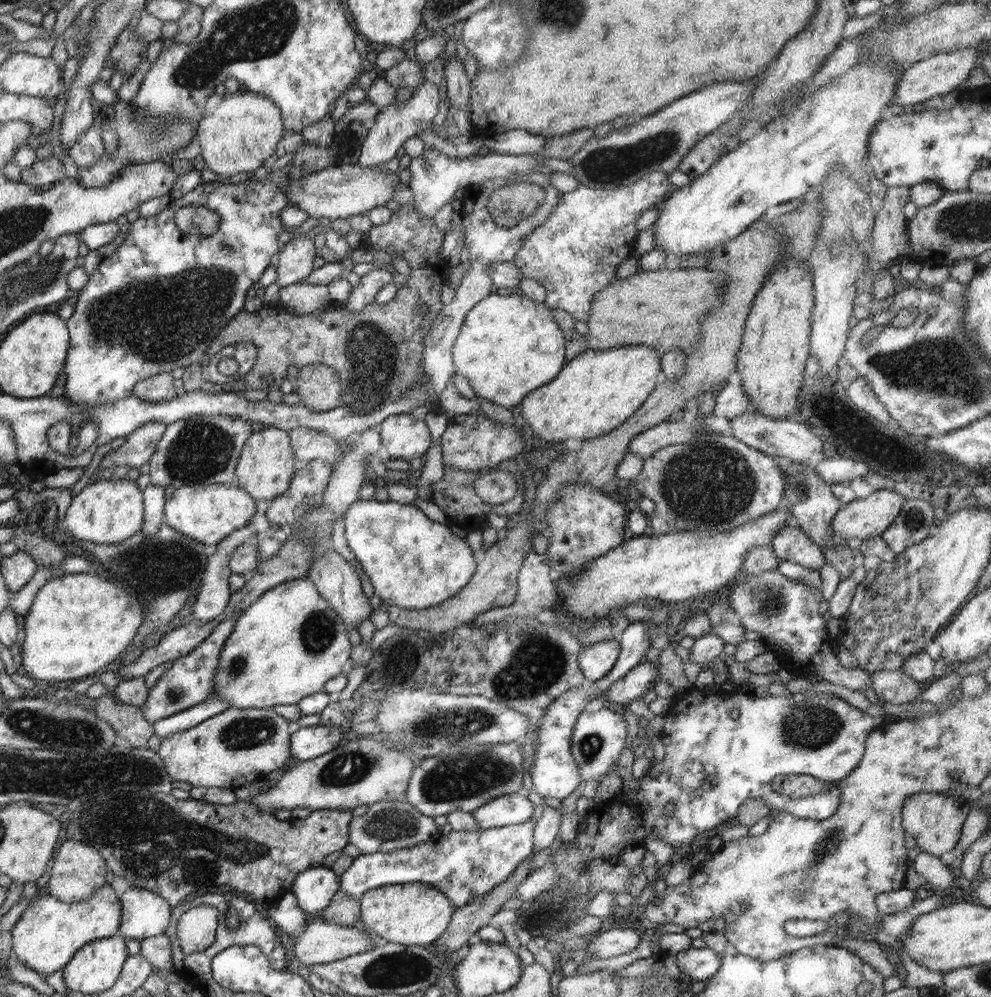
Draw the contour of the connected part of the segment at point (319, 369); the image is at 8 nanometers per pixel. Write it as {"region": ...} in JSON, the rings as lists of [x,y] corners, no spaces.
{"region":[[[320,363],[303,366],[293,384],[301,405],[310,411],[325,412],[342,406],[341,380],[329,366]]]}

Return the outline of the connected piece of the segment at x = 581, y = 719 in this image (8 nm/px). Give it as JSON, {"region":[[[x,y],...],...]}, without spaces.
{"region":[[[608,707],[590,712],[584,710],[578,715],[570,742],[570,752],[578,767],[581,782],[592,782],[591,780],[605,774],[618,761],[628,738],[626,727],[624,717]]]}

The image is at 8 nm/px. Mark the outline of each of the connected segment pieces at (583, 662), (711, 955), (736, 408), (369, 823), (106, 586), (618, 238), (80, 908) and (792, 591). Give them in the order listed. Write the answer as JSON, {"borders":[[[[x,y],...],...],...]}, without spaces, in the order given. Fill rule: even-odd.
{"borders":[[[[616,640],[583,646],[578,654],[580,671],[587,680],[602,680],[617,662],[619,653],[620,644]]],[[[708,947],[687,948],[675,956],[678,968],[691,980],[709,981],[718,970],[721,958]]],[[[726,382],[717,394],[716,406],[712,415],[727,422],[744,414],[748,406],[750,406],[750,397],[741,383]]],[[[376,800],[369,806],[368,812],[350,819],[348,838],[349,843],[356,846],[361,854],[374,854],[416,846],[429,838],[438,836],[439,827],[434,823],[432,816],[418,812],[406,800]]],[[[98,570],[92,572],[80,573],[80,574],[64,574],[59,577],[54,577],[50,579],[37,593],[34,597],[34,603],[30,612],[26,614],[24,618],[24,644],[22,644],[22,666],[26,671],[26,682],[27,683],[41,683],[47,682],[52,683],[55,681],[67,681],[67,680],[76,680],[79,678],[91,677],[96,674],[99,674],[101,671],[104,671],[104,666],[110,664],[112,660],[118,662],[118,656],[128,648],[128,644],[132,642],[132,638],[136,636],[138,628],[142,626],[144,622],[144,608],[138,600],[132,598],[132,594],[124,588],[118,588],[116,582],[112,584],[110,579],[98,578]]],[[[663,171],[642,176],[636,183],[628,184],[616,190],[587,188],[582,184],[574,192],[558,192],[558,205],[550,213],[547,221],[529,234],[522,248],[512,260],[522,275],[534,278],[546,289],[546,306],[560,308],[568,312],[575,321],[587,322],[591,315],[592,298],[596,292],[606,288],[615,280],[621,263],[627,260],[636,248],[636,221],[640,214],[648,209],[657,208],[668,198],[668,190],[674,188]]],[[[109,884],[81,902],[62,902],[49,895],[33,898],[11,929],[14,957],[43,976],[64,970],[85,944],[108,938],[119,930],[121,912],[121,898]]],[[[772,569],[755,575],[742,575],[734,581],[730,595],[730,607],[738,614],[740,624],[746,631],[760,634],[770,652],[782,657],[782,663],[794,678],[814,677],[840,687],[862,691],[872,688],[872,676],[859,666],[845,668],[833,648],[833,640],[826,632],[827,622],[820,614],[823,602],[821,589],[802,584],[800,581]]]]}

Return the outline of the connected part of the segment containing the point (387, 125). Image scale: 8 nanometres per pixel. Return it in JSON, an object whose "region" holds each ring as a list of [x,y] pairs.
{"region":[[[426,80],[403,104],[396,104],[393,101],[388,107],[382,108],[376,115],[375,124],[368,130],[368,135],[361,144],[362,152],[360,152],[358,164],[362,167],[377,167],[378,164],[384,164],[397,157],[396,153],[404,147],[407,139],[418,136],[426,126],[432,126],[440,102],[439,86]]]}

